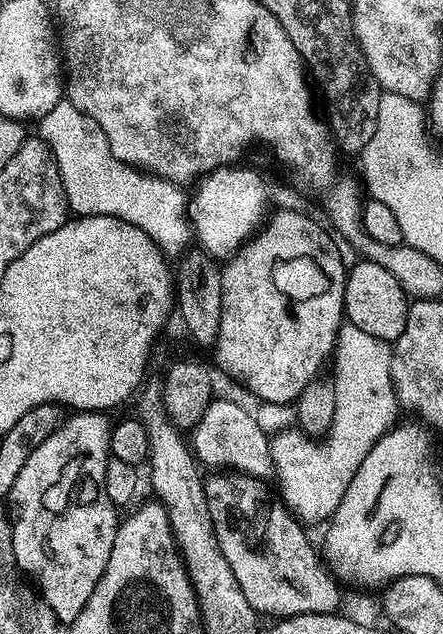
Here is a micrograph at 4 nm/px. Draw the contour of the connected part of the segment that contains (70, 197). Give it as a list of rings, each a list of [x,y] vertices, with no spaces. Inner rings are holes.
[[[68,99],[60,100],[37,122],[37,132],[48,143],[60,167],[60,179],[64,183],[66,201],[71,214],[80,217],[119,217],[132,227],[140,227],[152,243],[167,258],[178,259],[187,252],[186,244],[192,241],[188,220],[188,197],[181,193],[173,181],[166,181],[151,172],[121,161],[112,153],[112,147],[100,123],[84,111],[80,111]]]

